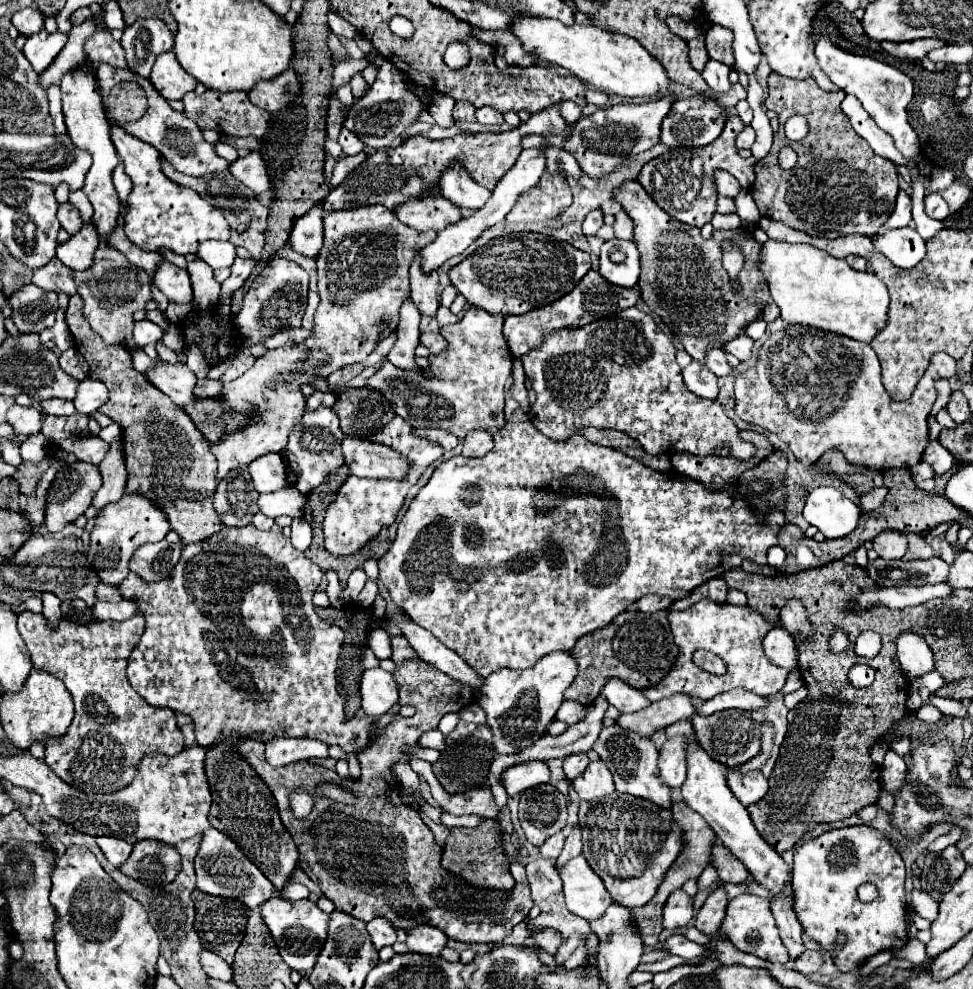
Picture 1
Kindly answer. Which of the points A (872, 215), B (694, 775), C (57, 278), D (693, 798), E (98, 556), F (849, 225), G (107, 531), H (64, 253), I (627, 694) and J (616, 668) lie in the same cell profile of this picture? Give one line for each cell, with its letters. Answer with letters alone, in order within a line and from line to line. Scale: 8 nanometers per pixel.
A F
B D
C
E G
H
I
J

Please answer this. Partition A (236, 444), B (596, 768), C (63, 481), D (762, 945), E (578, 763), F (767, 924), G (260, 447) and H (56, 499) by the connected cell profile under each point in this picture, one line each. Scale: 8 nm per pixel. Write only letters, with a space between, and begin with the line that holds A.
A G
B
C H
D F
E

